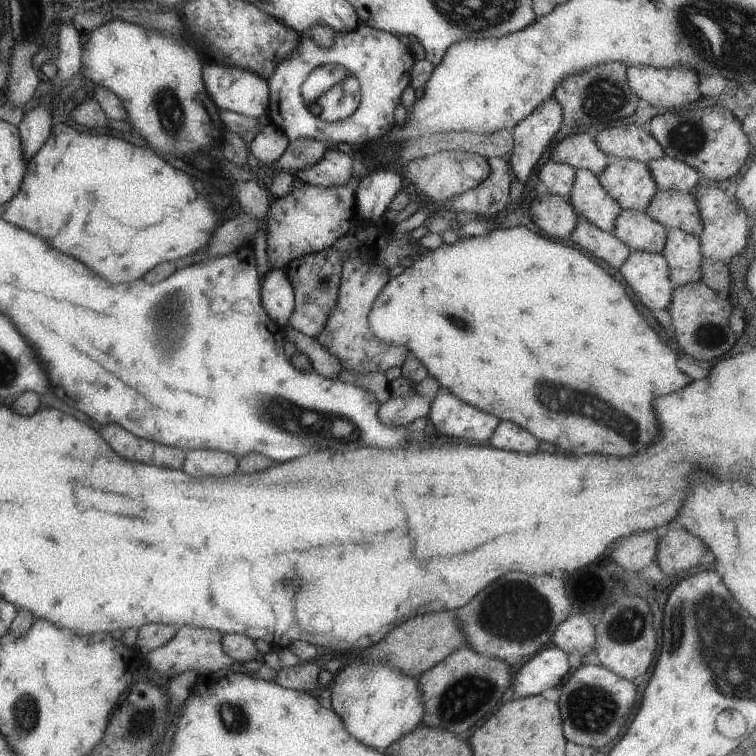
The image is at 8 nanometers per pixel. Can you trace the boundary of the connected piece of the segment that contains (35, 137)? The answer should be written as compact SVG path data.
M31 103L25 111L16 127L21 139L22 158L28 161L45 142L51 132L51 124L50 114L45 108Z

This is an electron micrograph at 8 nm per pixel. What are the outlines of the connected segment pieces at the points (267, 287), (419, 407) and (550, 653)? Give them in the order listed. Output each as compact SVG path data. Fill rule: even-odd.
M270 269L260 284L260 301L263 310L278 327L288 324L294 309L294 292L281 269Z
M411 392L407 398L389 397L387 402L378 406L376 415L383 426L405 427L409 422L426 416L432 399Z
M550 644L539 649L511 680L514 698L536 695L551 686L557 686L569 670L567 653Z

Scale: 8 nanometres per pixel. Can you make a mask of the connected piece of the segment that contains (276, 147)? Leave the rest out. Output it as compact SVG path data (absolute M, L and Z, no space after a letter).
M269 123L257 131L249 144L249 150L253 159L271 166L281 156L289 141L274 123Z

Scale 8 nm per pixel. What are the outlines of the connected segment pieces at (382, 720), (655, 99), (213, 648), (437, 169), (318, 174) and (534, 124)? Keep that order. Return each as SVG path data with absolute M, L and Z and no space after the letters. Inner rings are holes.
M362 661L341 667L328 686L330 708L343 723L343 728L355 740L383 752L394 740L411 732L420 724L423 705L416 678L403 674L385 663Z
M633 65L626 68L626 79L629 88L637 98L645 100L651 106L665 108L665 110L676 110L680 106L697 102L699 98L705 96L705 94L701 94L701 90L698 90L698 86L701 86L701 82L703 82L701 76L695 69L685 65L673 65L669 68Z
M183 625L178 627L175 636L169 642L148 652L145 658L149 668L167 676L176 676L185 670L213 675L216 671L227 670L235 665L232 658L223 652L220 643L222 636L222 633L213 629Z
M439 151L432 155L425 155L402 161L402 174L406 179L424 192L431 200L451 199L463 194L479 184L489 172L488 159L484 156L467 151Z
M331 147L311 167L297 171L292 176L303 183L332 187L347 183L353 173L353 162L348 154Z
M550 96L514 126L513 150L506 158L513 180L518 180L523 186L526 184L533 165L559 130L561 122L562 110L553 96Z

